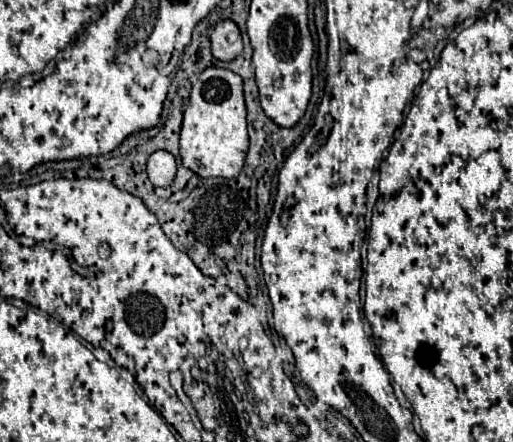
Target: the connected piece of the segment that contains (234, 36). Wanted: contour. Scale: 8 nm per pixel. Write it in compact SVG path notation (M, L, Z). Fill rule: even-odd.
M225 19L215 25L211 33L211 51L219 61L233 61L243 51L243 39L239 27Z

